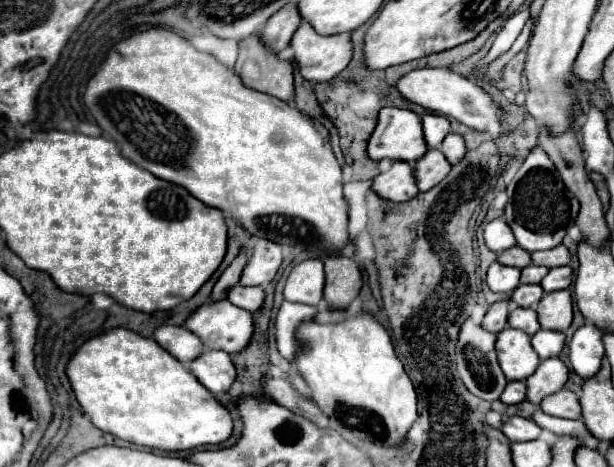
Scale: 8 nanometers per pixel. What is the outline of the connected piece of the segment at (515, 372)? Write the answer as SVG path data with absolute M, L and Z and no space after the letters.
M506 327L498 333L496 351L500 367L508 381L528 379L540 363L538 353L532 349L530 335L512 327Z

